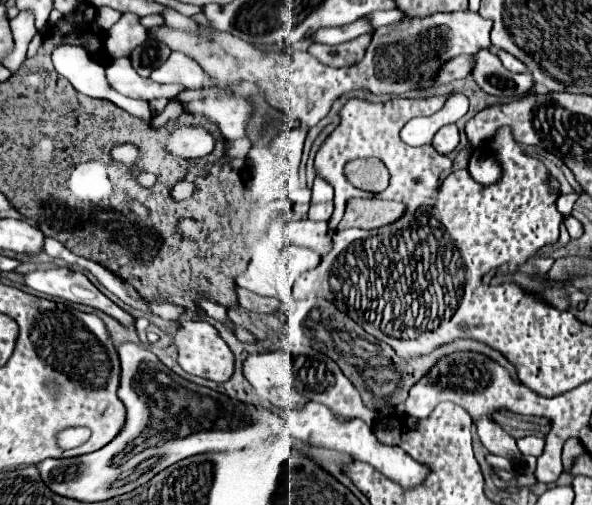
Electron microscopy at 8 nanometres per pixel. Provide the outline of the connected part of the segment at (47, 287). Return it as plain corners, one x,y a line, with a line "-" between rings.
69,268
35,270
25,274
23,282
37,292
103,310
105,314
119,320
123,326
129,326
133,322
133,316
119,308
113,300
109,300
97,286
93,286
83,272
75,272

